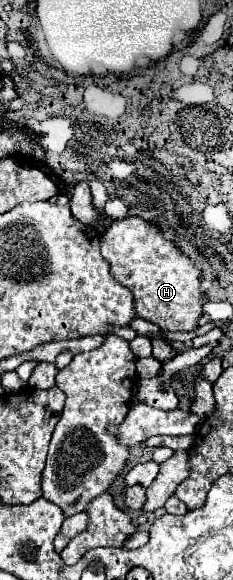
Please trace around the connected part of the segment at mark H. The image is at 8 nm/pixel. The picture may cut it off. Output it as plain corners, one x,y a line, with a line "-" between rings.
131,216
125,220
115,220
111,228
101,234
101,254
111,266
111,276
121,286
133,292
133,306
139,318
153,322
161,330
169,332
193,332
201,326
205,292
201,288
201,268
197,268
189,256
185,256
171,240
167,240
161,230
151,230
151,222
141,216

